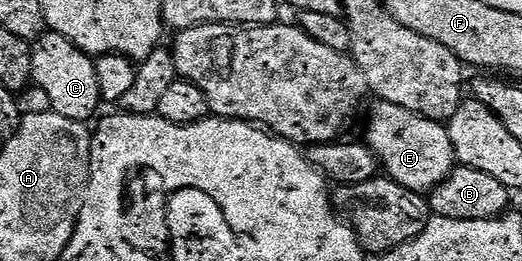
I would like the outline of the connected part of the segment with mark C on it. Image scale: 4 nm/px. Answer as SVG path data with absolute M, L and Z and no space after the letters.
M48 31L31 44L32 48L32 83L40 86L40 91L49 99L51 110L57 115L73 119L79 123L88 121L96 111L96 106L101 106L102 100L98 89L98 73L96 72L96 59L87 55L78 45L74 45L66 37L56 31Z

